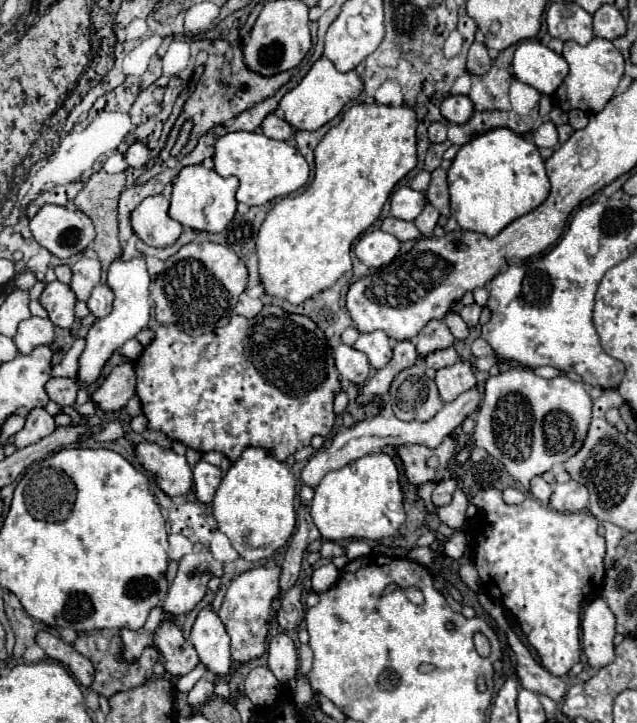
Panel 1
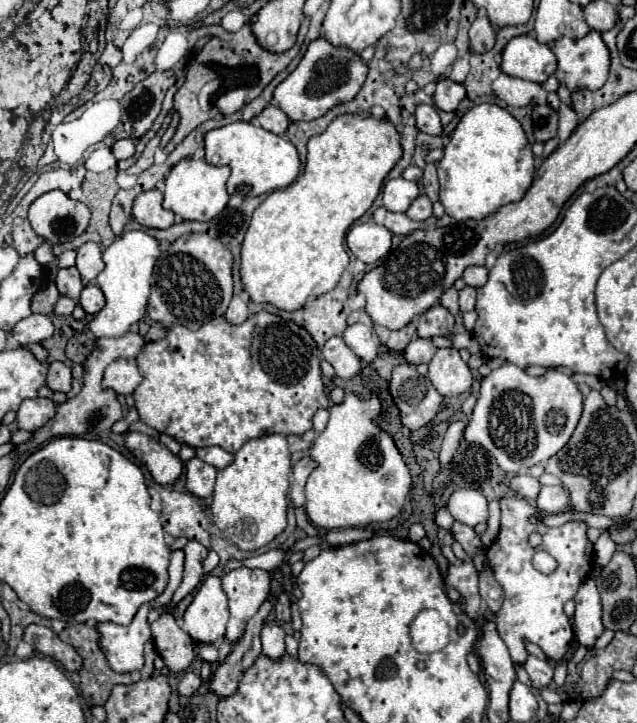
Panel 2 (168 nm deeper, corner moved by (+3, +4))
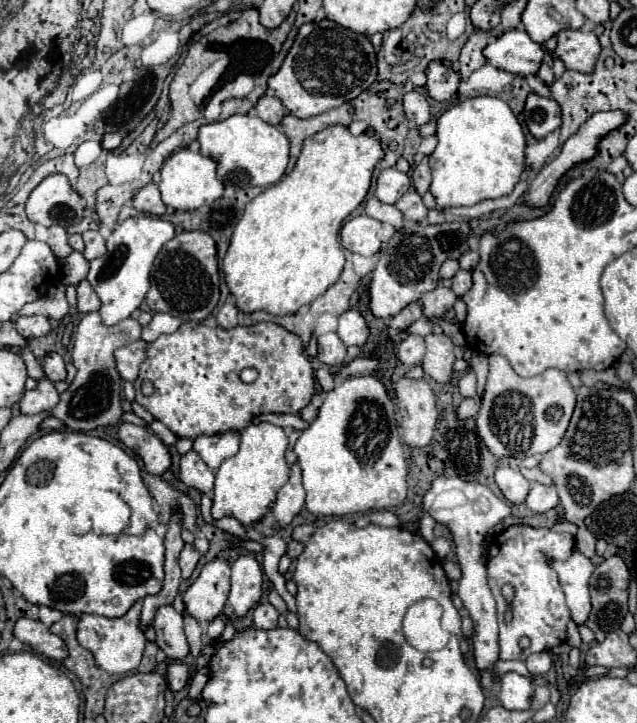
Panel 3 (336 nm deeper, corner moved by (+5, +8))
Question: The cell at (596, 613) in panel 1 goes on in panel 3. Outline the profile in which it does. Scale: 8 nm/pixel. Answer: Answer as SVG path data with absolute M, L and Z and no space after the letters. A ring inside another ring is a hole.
M574 550L574 554L560 562L558 564L558 578L560 578L560 584L564 588L564 594L566 594L566 604L570 608L570 614L572 614L572 620L582 626L586 624L588 620L588 614L590 614L590 576L594 572L594 566L592 562L582 556L578 550Z

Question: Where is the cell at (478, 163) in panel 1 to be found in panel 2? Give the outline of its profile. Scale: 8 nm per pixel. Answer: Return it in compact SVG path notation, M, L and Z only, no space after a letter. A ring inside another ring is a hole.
M498 104L472 106L456 124L444 156L436 164L440 202L454 220L482 220L496 208L516 202L534 180L534 156L522 124Z

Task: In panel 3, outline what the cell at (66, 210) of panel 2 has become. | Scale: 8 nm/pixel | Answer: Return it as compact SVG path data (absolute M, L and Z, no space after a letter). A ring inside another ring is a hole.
M52 174L44 178L26 202L26 214L34 224L42 224L46 228L62 224L68 228L72 224L82 222L86 202L74 192L64 174Z

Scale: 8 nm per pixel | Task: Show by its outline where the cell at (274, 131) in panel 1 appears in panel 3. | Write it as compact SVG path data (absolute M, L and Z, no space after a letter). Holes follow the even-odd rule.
M262 96L258 100L258 104L254 106L254 112L268 124L272 126L278 126L282 122L282 118L286 116L286 110L284 110L284 104L276 98L276 96Z

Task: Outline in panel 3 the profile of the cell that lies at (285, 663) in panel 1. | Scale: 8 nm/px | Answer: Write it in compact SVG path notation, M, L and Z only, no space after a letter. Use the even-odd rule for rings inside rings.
M260 604L254 610L254 628L256 630L274 630L278 628L278 612L272 604Z

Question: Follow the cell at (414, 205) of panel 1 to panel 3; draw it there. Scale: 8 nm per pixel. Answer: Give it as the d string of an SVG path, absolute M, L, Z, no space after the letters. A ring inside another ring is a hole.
M388 168L378 176L376 198L384 204L396 204L410 188L410 176L398 172L396 168Z

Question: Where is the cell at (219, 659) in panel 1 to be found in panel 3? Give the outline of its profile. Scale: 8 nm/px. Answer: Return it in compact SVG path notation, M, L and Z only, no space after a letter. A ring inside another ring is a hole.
M224 558L208 562L196 582L184 592L182 616L192 616L198 622L212 622L222 614L230 594L230 566Z

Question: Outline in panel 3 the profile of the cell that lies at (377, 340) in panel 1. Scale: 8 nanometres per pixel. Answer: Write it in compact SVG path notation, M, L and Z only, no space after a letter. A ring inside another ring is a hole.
M348 310L340 316L340 324L338 324L336 334L340 336L340 340L346 346L362 346L368 340L370 330L358 310Z

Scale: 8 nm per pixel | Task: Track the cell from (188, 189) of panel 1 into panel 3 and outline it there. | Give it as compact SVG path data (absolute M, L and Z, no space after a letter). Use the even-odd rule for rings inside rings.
M182 148L178 152L174 152L162 166L160 170L162 182L160 182L160 194L162 194L162 202L174 210L182 210L182 212L192 212L194 208L202 208L202 206L210 206L214 204L222 192L224 186L222 182L216 178L216 164L214 160L202 156L200 152L192 152L188 148Z

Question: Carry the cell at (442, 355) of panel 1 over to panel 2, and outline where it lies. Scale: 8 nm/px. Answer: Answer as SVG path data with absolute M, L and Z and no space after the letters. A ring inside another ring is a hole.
M416 338L412 340L406 350L404 350L404 358L408 360L408 364L428 364L432 360L436 352L436 346L430 342L430 340L424 340L424 338Z

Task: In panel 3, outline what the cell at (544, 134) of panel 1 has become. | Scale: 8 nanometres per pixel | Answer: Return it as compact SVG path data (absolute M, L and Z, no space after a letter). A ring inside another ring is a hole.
M530 94L528 96L526 108L524 108L524 116L526 116L528 130L538 140L548 136L552 130L556 130L562 124L560 106L556 104L556 100L542 98L538 94Z

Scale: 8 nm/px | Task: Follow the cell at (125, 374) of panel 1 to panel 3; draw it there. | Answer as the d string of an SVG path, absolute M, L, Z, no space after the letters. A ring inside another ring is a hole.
M136 340L136 342L130 342L128 346L122 346L114 352L116 368L122 376L122 380L134 382L138 378L138 366L144 360L144 350L146 350L146 342Z

